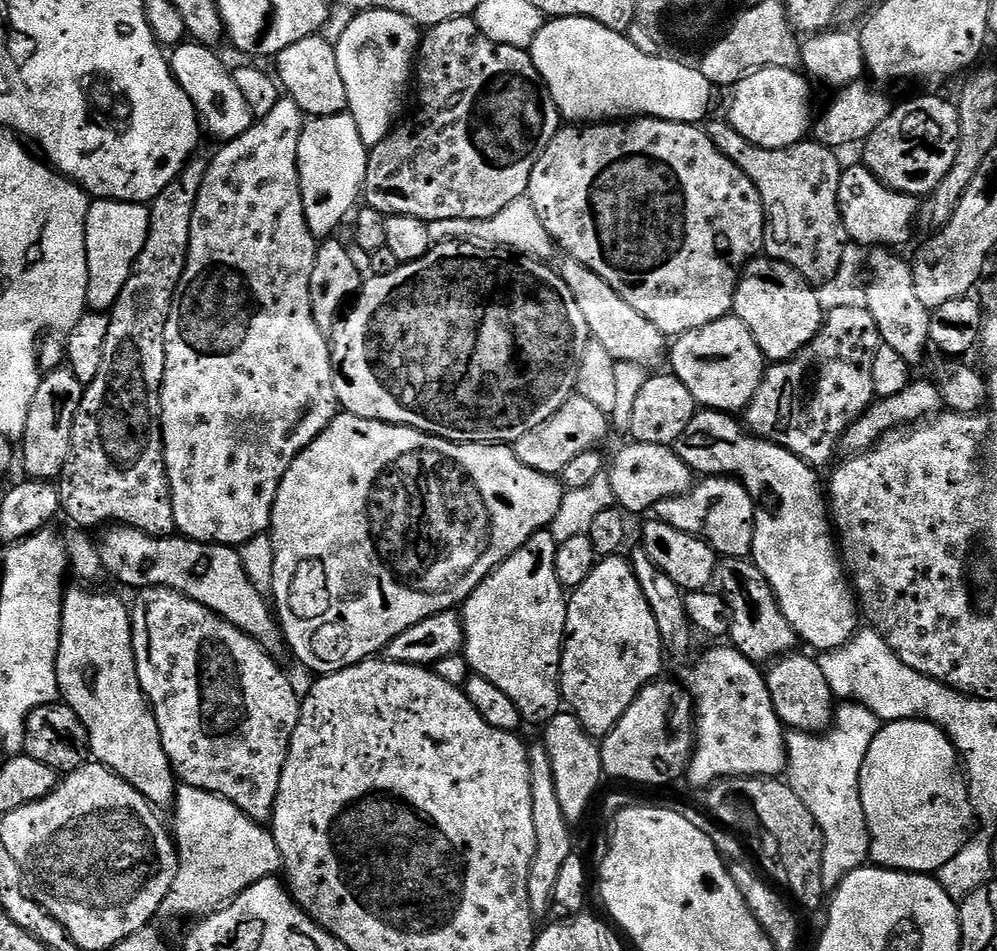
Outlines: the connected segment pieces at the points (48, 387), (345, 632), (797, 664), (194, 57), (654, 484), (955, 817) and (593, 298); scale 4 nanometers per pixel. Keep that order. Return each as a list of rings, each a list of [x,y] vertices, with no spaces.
[[[67,366],[43,373],[38,394],[34,394],[34,402],[30,402],[30,414],[26,414],[24,436],[18,442],[18,452],[22,460],[24,456],[25,477],[55,481],[63,474],[72,449],[74,418],[78,414],[85,387],[82,382],[78,382],[78,378],[74,378]]]
[[[347,414],[336,415],[327,430],[306,450],[302,450],[286,470],[278,486],[278,498],[272,511],[270,535],[274,546],[274,582],[270,596],[287,651],[292,651],[315,674],[341,672],[361,664],[363,660],[373,659],[383,653],[388,643],[398,638],[398,634],[434,614],[450,612],[463,605],[468,595],[503,560],[510,558],[516,548],[527,542],[534,533],[543,532],[549,527],[565,491],[563,483],[556,476],[547,476],[526,466],[506,444],[455,444],[420,432],[417,428],[384,424],[381,420],[367,420]]]
[[[789,654],[781,656],[767,669],[766,679],[774,710],[785,729],[819,734],[832,727],[834,697],[826,678],[822,678],[819,659]]]
[[[185,42],[171,49],[170,63],[174,78],[186,90],[190,102],[194,102],[196,111],[203,123],[220,139],[220,142],[236,140],[246,130],[250,130],[254,117],[250,106],[246,106],[246,98],[242,98],[242,90],[234,86],[231,71],[216,57],[217,53],[205,44]]]
[[[629,443],[629,448],[620,452],[620,480],[618,476],[618,504],[625,513],[647,513],[660,500],[668,500],[671,496],[680,496],[688,491],[694,483],[694,473],[682,462],[679,451],[673,450],[666,444],[638,444]]]
[[[893,720],[881,727],[878,738],[874,738],[874,742],[870,742],[870,750],[866,754],[866,762],[862,766],[860,793],[862,794],[862,806],[866,814],[866,822],[870,830],[870,838],[872,839],[870,860],[873,865],[891,868],[898,872],[936,874],[939,873],[942,866],[946,866],[946,862],[950,862],[950,858],[954,858],[954,854],[958,854],[958,850],[962,850],[962,846],[966,846],[966,842],[973,835],[974,805],[970,799],[970,785],[962,771],[962,761],[952,744],[951,738],[945,734],[943,728],[939,724],[931,724],[929,720]]]
[[[568,258],[564,265],[559,265],[558,271],[561,278],[570,286],[574,294],[574,302],[582,309],[582,314],[586,317],[589,337],[595,343],[606,346],[606,354],[612,356],[613,361],[622,363],[636,363],[643,366],[656,364],[666,356],[666,337],[654,322],[646,322],[626,298],[622,298],[606,282],[606,278],[598,278],[594,270],[582,266],[582,262]]]

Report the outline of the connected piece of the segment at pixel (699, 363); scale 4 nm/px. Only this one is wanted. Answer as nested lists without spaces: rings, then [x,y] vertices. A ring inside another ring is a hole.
[[[734,314],[675,337],[670,344],[670,360],[671,356],[671,375],[677,376],[682,386],[694,394],[701,409],[713,412],[743,413],[766,371],[766,361],[762,350],[758,350],[758,342],[754,342],[754,334]]]

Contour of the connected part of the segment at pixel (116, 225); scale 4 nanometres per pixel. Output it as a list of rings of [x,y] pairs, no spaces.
[[[93,199],[88,205],[86,226],[86,262],[88,263],[88,308],[107,313],[118,302],[126,278],[130,278],[150,230],[150,214],[143,204]]]

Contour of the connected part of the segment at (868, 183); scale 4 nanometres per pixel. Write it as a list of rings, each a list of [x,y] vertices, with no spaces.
[[[856,164],[841,171],[838,184],[839,212],[846,226],[849,239],[865,248],[899,248],[909,242],[912,224],[919,215],[920,202],[917,197],[887,188],[867,167]]]

